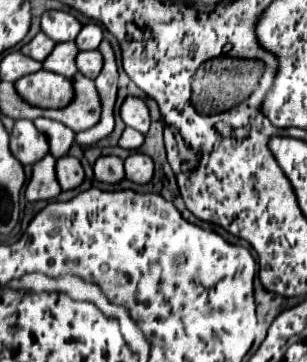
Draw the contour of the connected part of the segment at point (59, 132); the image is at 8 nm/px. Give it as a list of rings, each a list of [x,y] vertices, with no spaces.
[[[44,117],[36,119],[34,123],[48,137],[48,141],[50,141],[50,153],[56,159],[64,157],[68,153],[68,149],[72,147],[76,133],[70,127],[66,127],[64,123],[58,123],[58,121],[52,121],[52,119],[44,119]]]

